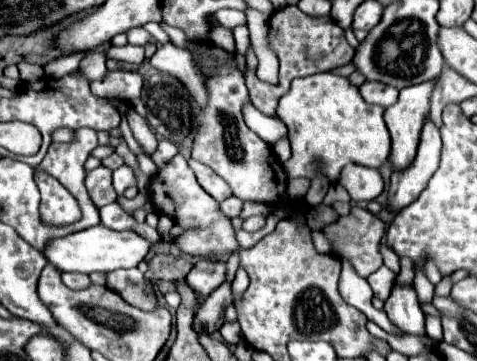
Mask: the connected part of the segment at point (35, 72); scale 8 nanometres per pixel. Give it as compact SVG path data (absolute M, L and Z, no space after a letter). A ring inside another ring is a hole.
M22 61L18 67L20 67L21 81L26 81L26 79L41 79L44 77L44 69L42 69L42 66L40 65Z

